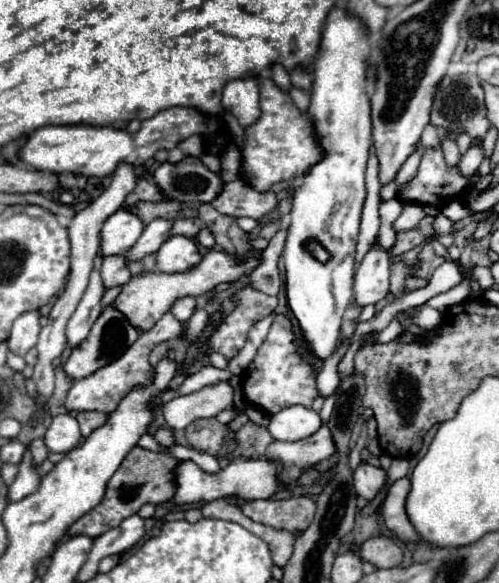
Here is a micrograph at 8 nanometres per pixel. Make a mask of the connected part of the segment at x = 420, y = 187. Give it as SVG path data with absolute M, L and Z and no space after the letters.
M440 146L438 148L428 148L422 154L418 172L414 174L414 178L410 182L402 184L402 188L398 192L398 198L404 200L404 202L420 204L420 206L436 206L436 208L442 208L452 198L458 198L464 192L468 192L470 186L474 186L478 180L480 180L480 172L474 172L472 176L462 176L460 170L458 170L458 166L448 166L446 160L444 160L444 154L442 154L442 148Z

